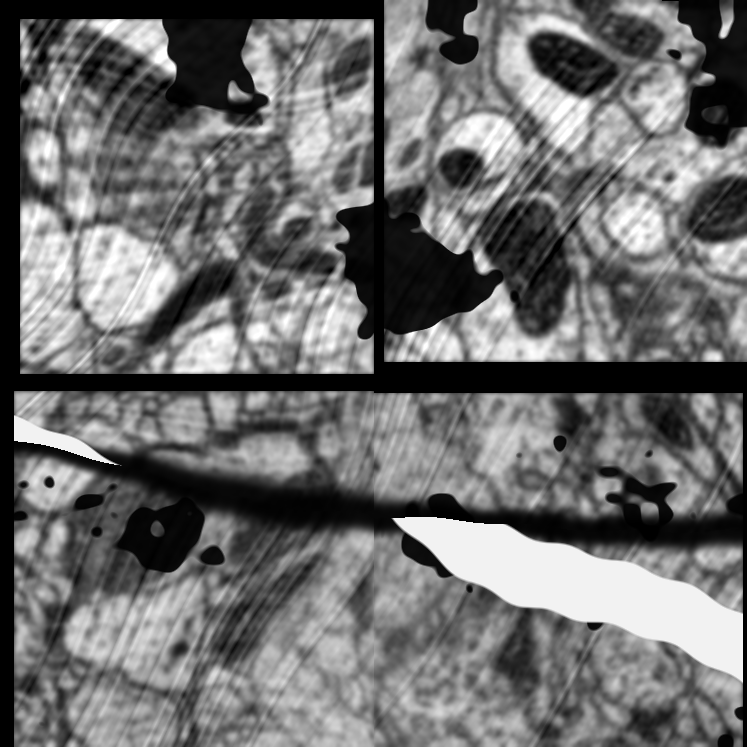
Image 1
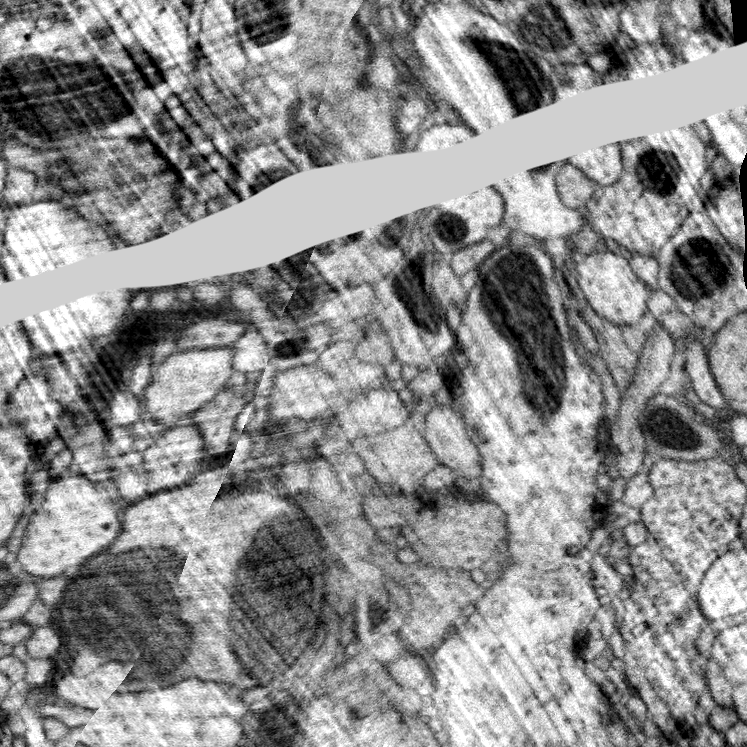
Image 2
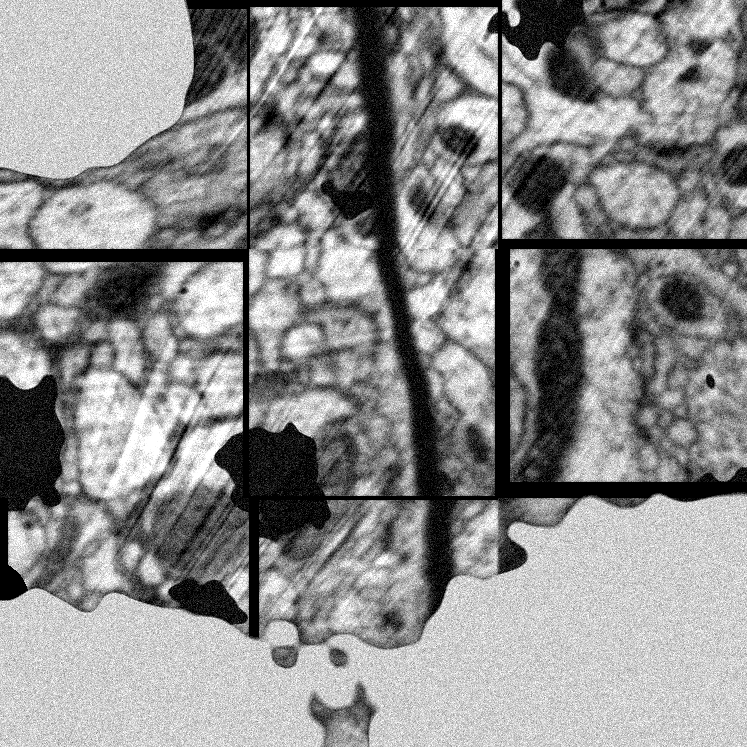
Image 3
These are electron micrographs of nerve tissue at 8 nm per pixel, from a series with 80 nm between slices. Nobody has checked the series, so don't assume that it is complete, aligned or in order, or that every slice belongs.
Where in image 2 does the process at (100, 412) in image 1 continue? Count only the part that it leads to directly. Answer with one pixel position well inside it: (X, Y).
(86, 458)

